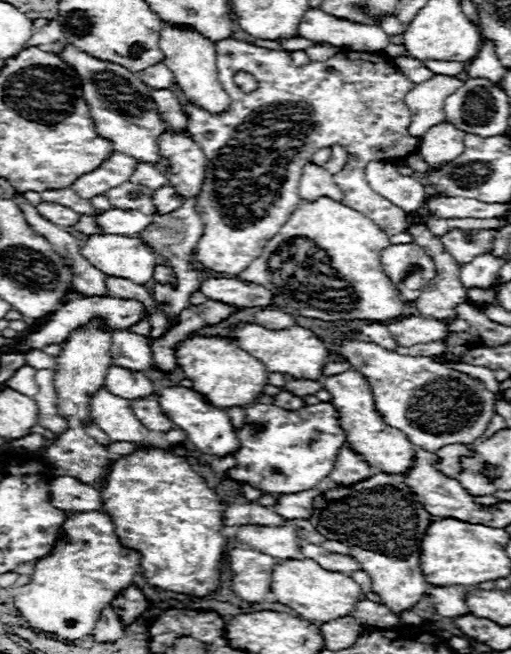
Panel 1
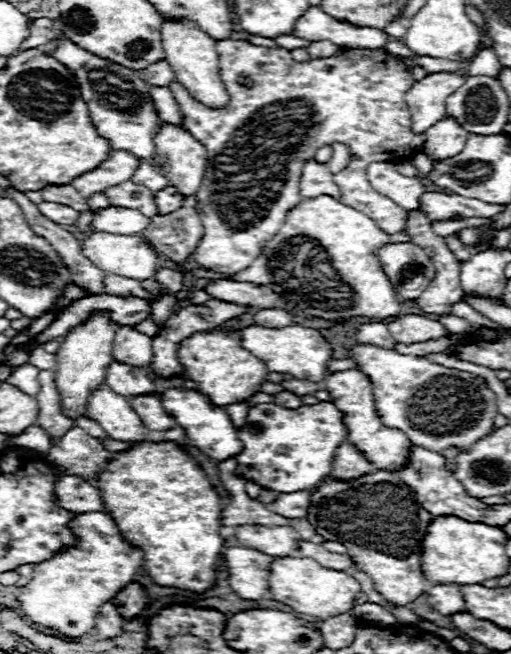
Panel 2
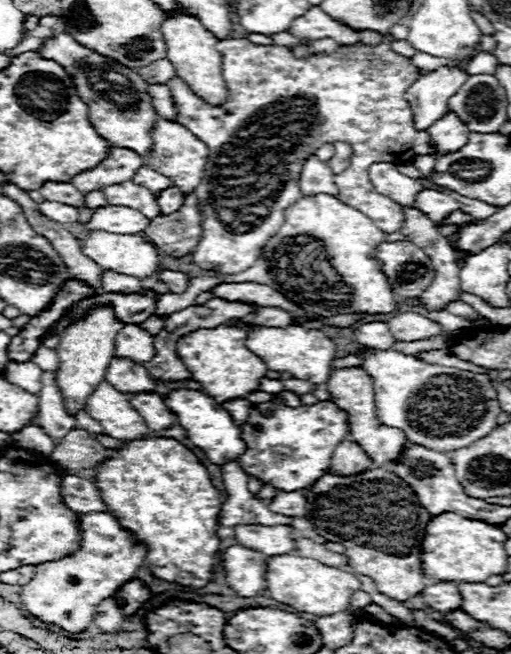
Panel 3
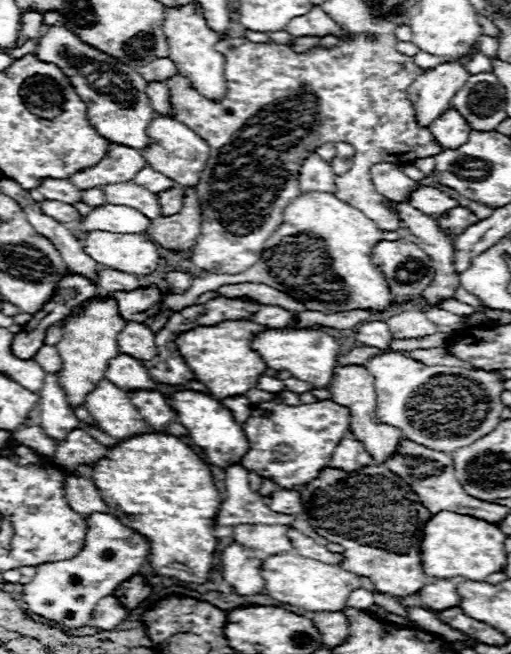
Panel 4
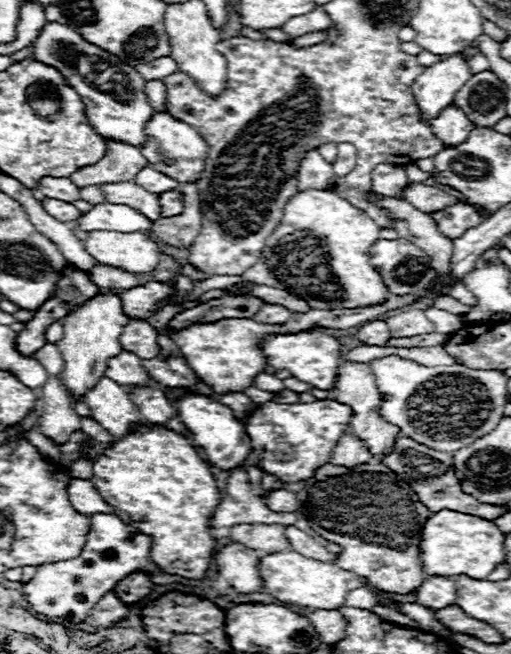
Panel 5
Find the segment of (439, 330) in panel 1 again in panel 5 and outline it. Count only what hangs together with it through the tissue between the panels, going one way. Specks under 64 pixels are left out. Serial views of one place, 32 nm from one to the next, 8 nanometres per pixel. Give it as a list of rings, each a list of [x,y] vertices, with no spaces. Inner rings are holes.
[[[406,310],[386,320],[392,338],[402,336],[418,336],[426,332],[434,332],[434,324],[424,316],[424,310]]]

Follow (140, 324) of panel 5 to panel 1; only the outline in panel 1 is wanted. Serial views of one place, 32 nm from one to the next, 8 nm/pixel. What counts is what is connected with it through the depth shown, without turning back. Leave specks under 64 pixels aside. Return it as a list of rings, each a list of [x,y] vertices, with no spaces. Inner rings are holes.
[[[130,330],[114,332],[110,354],[114,364],[122,364],[126,368],[148,370],[152,364],[152,350],[150,350],[148,338]]]

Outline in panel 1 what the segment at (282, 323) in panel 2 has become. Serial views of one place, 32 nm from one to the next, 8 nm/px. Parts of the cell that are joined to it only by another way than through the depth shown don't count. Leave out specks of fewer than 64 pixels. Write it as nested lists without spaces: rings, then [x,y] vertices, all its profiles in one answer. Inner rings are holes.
[[[264,308],[254,314],[254,322],[262,324],[264,328],[280,330],[280,328],[290,328],[290,324],[294,324],[294,316],[286,314],[284,310],[278,310],[278,308]]]

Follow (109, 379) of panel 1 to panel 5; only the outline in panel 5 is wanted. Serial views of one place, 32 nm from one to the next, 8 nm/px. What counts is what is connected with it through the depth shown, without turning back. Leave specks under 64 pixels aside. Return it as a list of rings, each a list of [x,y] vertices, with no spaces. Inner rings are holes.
[[[122,350],[118,356],[112,356],[108,360],[106,376],[110,376],[110,380],[118,380],[118,384],[122,386],[146,384],[146,380],[150,380],[148,372],[142,366],[142,358],[126,350]]]

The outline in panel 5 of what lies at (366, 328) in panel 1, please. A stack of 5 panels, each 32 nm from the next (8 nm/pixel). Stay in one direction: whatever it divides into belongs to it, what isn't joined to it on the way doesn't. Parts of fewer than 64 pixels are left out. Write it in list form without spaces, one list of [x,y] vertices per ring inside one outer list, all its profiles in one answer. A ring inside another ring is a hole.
[[[374,320],[374,322],[362,324],[356,332],[356,338],[364,344],[386,344],[386,340],[390,338],[390,330],[388,330],[386,322]]]

